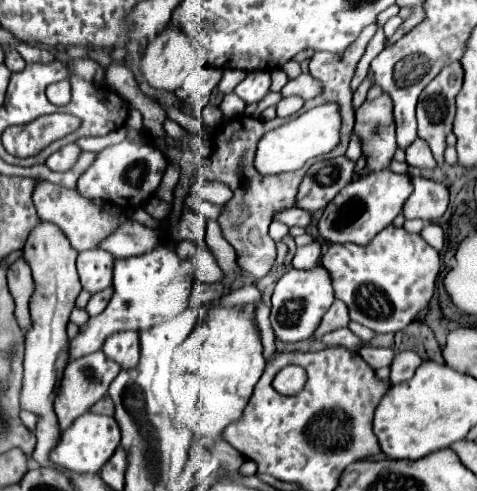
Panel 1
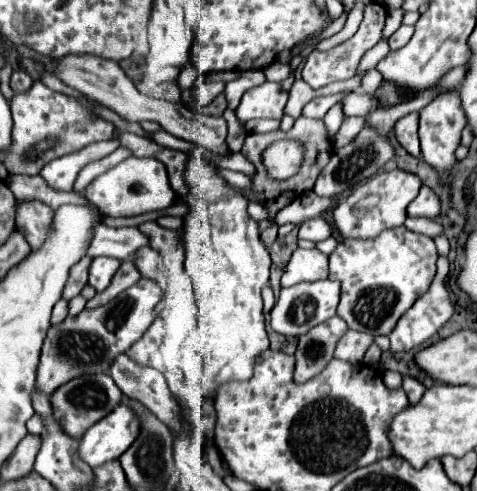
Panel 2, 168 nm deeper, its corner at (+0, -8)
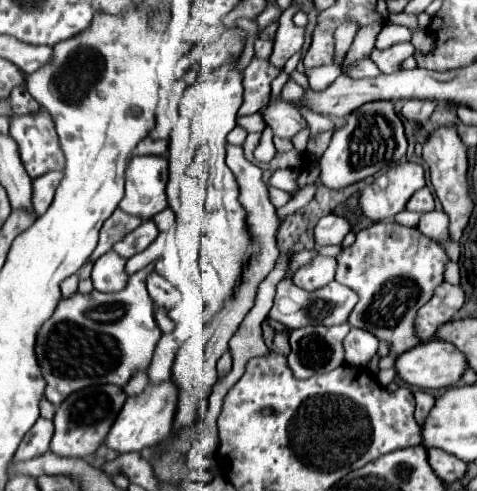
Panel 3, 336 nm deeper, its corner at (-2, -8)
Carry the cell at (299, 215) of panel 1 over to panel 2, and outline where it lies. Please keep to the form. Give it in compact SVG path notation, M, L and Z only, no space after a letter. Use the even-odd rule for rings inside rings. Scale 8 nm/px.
M322 216L312 218L312 220L304 220L298 230L298 238L312 240L312 242L326 240L326 238L330 238L330 234L332 234L332 226Z

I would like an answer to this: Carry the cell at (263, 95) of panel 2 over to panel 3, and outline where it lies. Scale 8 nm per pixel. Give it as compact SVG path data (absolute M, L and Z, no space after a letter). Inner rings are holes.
M282 98L276 102L268 102L264 112L264 122L272 128L276 136L286 140L292 140L300 130L308 128L308 122L304 120L304 116Z

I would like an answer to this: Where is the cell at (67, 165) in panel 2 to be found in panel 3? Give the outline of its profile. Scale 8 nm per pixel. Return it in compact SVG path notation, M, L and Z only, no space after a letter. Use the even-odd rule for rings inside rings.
M48 172L32 180L32 208L36 216L42 216L48 210L60 180L62 180L62 172Z

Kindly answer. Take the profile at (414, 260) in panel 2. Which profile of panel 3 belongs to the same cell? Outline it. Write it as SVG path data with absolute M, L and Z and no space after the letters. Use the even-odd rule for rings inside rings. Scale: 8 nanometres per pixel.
M382 220L358 232L356 242L338 256L336 280L350 286L358 296L358 304L350 314L350 326L372 332L378 340L390 344L392 354L406 352L418 344L414 318L438 284L444 280L448 256L442 244L424 236L418 228L406 228L392 220Z

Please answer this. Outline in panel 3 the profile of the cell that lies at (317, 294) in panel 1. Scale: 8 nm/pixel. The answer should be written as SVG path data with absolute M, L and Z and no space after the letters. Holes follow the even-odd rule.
M282 278L276 286L276 296L274 296L274 304L272 310L268 312L270 318L286 324L288 328L304 328L304 326L312 326L312 324L324 324L324 326L338 326L348 322L348 316L354 308L354 304L358 302L358 294L352 292L352 288L338 284L336 280L326 284L320 290L314 292L306 292L302 288L298 288L292 278Z

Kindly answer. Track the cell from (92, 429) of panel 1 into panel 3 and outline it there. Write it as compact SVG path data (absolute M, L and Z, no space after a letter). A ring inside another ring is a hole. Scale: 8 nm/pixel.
M172 378L162 380L158 384L148 384L146 390L138 396L130 396L124 402L124 408L120 410L112 430L106 436L106 446L124 454L124 452L134 452L134 450L144 450L150 446L156 446L162 442L174 424L174 414L176 414L176 404L178 404L178 386L174 384Z

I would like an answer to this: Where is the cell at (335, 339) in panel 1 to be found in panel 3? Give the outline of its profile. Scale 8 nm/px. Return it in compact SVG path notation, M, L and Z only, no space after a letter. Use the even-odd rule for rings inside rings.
M352 328L344 340L344 348L346 348L346 362L348 364L366 366L378 350L378 340L374 334L370 334L366 330Z

